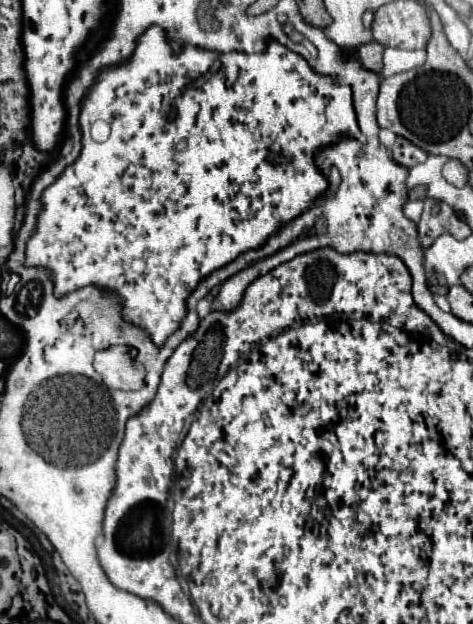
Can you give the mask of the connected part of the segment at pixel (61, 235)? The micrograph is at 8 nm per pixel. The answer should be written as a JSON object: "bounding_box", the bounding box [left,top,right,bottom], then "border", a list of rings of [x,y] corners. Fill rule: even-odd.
{"bounding_box":[26,26,366,346],"border":[[[150,26],[144,34],[138,36],[136,48],[128,60],[118,66],[100,68],[94,86],[86,92],[80,104],[80,132],[82,132],[82,152],[74,164],[70,164],[54,184],[46,188],[40,196],[42,210],[36,220],[36,232],[26,242],[26,266],[42,266],[52,274],[54,296],[62,298],[74,290],[84,286],[96,286],[102,292],[114,292],[122,298],[122,320],[128,324],[142,328],[148,332],[150,340],[156,346],[162,346],[166,338],[178,330],[182,318],[186,316],[186,298],[190,290],[210,274],[210,270],[218,270],[218,266],[226,266],[242,254],[242,250],[254,250],[254,246],[262,246],[282,222],[290,222],[290,218],[298,218],[302,210],[310,208],[314,198],[320,198],[328,192],[328,178],[314,166],[314,154],[322,148],[336,144],[342,138],[354,138],[358,142],[366,142],[366,136],[360,132],[356,122],[356,112],[352,106],[352,90],[350,86],[336,86],[334,78],[322,76],[310,68],[310,64],[296,52],[282,46],[278,40],[268,40],[266,50],[260,54],[244,54],[244,52],[210,52],[196,46],[182,46],[180,52],[174,52],[168,40],[168,32],[160,26]],[[96,120],[110,122],[110,138],[106,142],[94,142],[90,138],[90,126]]]}

